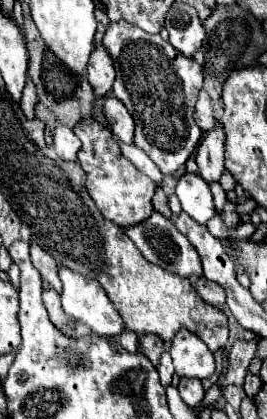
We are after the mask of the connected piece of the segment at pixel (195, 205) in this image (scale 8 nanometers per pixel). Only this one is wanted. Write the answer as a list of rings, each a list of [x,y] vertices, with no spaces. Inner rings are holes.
[[[182,174],[176,186],[176,196],[180,200],[182,210],[200,224],[206,224],[214,214],[216,206],[206,182],[202,182],[196,174]]]

